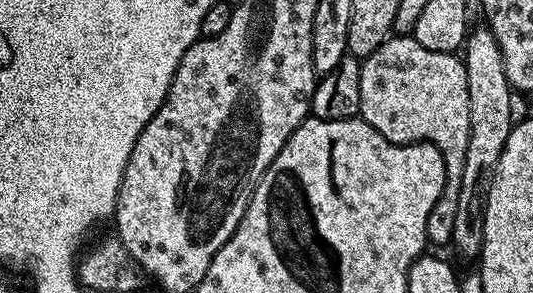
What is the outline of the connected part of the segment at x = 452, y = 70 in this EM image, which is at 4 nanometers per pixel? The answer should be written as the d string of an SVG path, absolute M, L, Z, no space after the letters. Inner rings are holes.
M392 36L361 62L361 108L363 121L381 132L385 140L399 146L412 142L428 142L441 152L447 165L447 183L427 221L427 241L432 247L447 246L453 236L453 223L457 213L457 192L461 192L461 168L465 164L465 148L469 148L469 84L467 67L462 57L445 52L429 52L417 44L413 36Z

